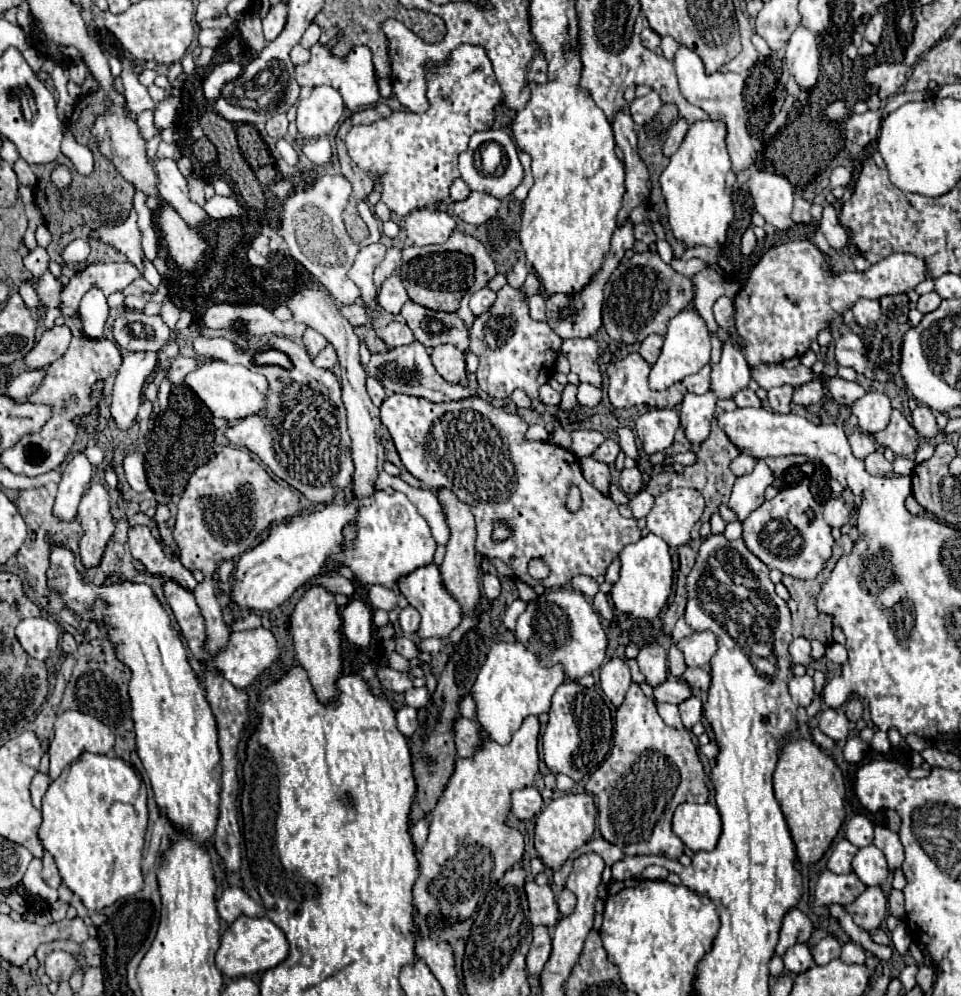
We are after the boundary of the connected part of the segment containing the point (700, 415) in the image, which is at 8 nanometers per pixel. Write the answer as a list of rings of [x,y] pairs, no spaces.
[[[712,391],[704,395],[688,393],[680,407],[680,421],[686,429],[686,437],[698,445],[710,433],[710,421],[716,413],[716,395]]]

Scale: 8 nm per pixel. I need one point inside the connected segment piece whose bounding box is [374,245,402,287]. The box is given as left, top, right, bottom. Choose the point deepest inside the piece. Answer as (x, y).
(386, 268)

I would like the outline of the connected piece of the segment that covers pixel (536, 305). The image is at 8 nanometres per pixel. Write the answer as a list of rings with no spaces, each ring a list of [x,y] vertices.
[[[542,295],[526,298],[525,302],[528,305],[530,315],[534,319],[538,319],[538,321],[544,321],[546,319],[545,299]]]

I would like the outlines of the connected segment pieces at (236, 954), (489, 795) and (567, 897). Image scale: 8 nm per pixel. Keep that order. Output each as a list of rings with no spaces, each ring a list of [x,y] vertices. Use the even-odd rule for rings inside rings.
[[[238,917],[222,933],[222,943],[216,953],[216,965],[226,977],[236,979],[236,977],[264,973],[264,971],[280,965],[286,957],[288,957],[288,941],[286,941],[284,933],[268,917],[260,917],[260,919]]]
[[[530,715],[524,719],[522,727],[514,733],[514,739],[502,747],[496,741],[488,737],[484,729],[480,729],[480,745],[472,757],[458,757],[454,763],[454,773],[436,803],[432,811],[430,821],[430,833],[428,841],[422,847],[422,853],[418,857],[420,865],[420,877],[414,885],[414,901],[418,907],[418,913],[422,917],[428,915],[444,915],[452,919],[466,919],[474,913],[478,901],[484,897],[486,889],[494,885],[510,867],[522,861],[524,855],[524,837],[518,829],[504,827],[504,817],[510,811],[510,793],[520,787],[528,787],[534,783],[534,777],[538,773],[538,733],[540,733],[540,721],[538,717]]]
[[[562,889],[562,893],[558,895],[558,909],[562,915],[570,915],[574,911],[574,893],[568,889]]]

